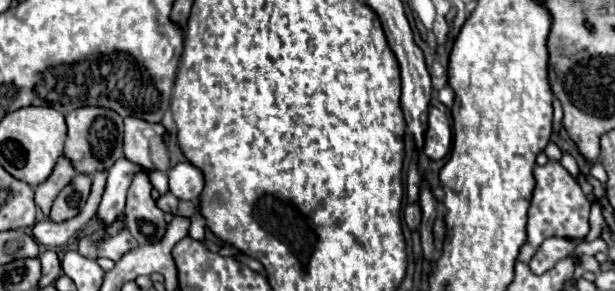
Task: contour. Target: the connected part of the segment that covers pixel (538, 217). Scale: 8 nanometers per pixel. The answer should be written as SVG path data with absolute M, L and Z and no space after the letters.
M548 161L546 165L534 167L534 195L530 201L528 211L528 241L520 249L520 259L528 263L540 243L548 237L566 237L566 239L584 239L590 231L588 215L590 215L590 201L582 193L576 179L560 165L560 161Z

